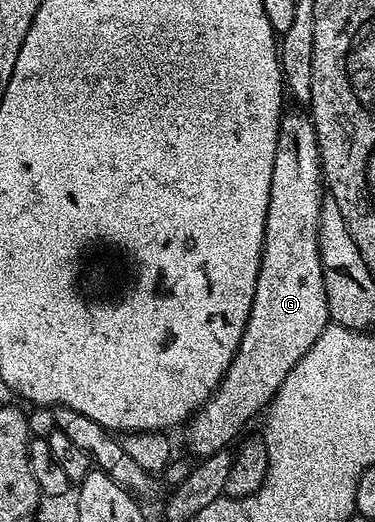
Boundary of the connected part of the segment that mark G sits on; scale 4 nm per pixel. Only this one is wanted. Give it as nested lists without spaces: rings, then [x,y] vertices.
[[[284,112],[279,126],[277,151],[275,152],[275,158],[273,159],[273,179],[271,180],[271,190],[269,191],[269,211],[265,215],[263,254],[261,255],[261,263],[259,264],[259,274],[257,275],[257,287],[255,288],[253,307],[249,311],[249,319],[245,323],[245,331],[241,335],[241,343],[233,355],[233,363],[229,363],[229,367],[225,371],[221,383],[215,388],[214,393],[211,394],[211,398],[204,403],[201,409],[198,409],[196,413],[191,414],[185,425],[185,430],[187,429],[187,445],[192,449],[190,452],[194,454],[196,458],[202,459],[209,455],[213,455],[217,451],[227,449],[228,446],[230,446],[230,441],[233,440],[232,442],[234,442],[236,438],[240,436],[238,433],[241,432],[242,429],[258,415],[258,413],[260,416],[260,414],[266,410],[267,406],[270,405],[273,398],[275,398],[275,392],[279,390],[281,383],[285,383],[285,375],[289,375],[289,371],[293,371],[297,359],[301,359],[301,355],[305,355],[305,351],[309,351],[309,347],[313,347],[313,343],[317,343],[317,335],[321,335],[321,331],[327,329],[329,324],[329,318],[327,316],[327,296],[325,295],[325,283],[323,282],[321,255],[319,254],[319,212],[321,211],[321,203],[323,202],[324,196],[325,182],[323,180],[323,167],[319,164],[319,144],[317,143],[315,124],[313,124],[310,116],[308,116],[306,112]]]

